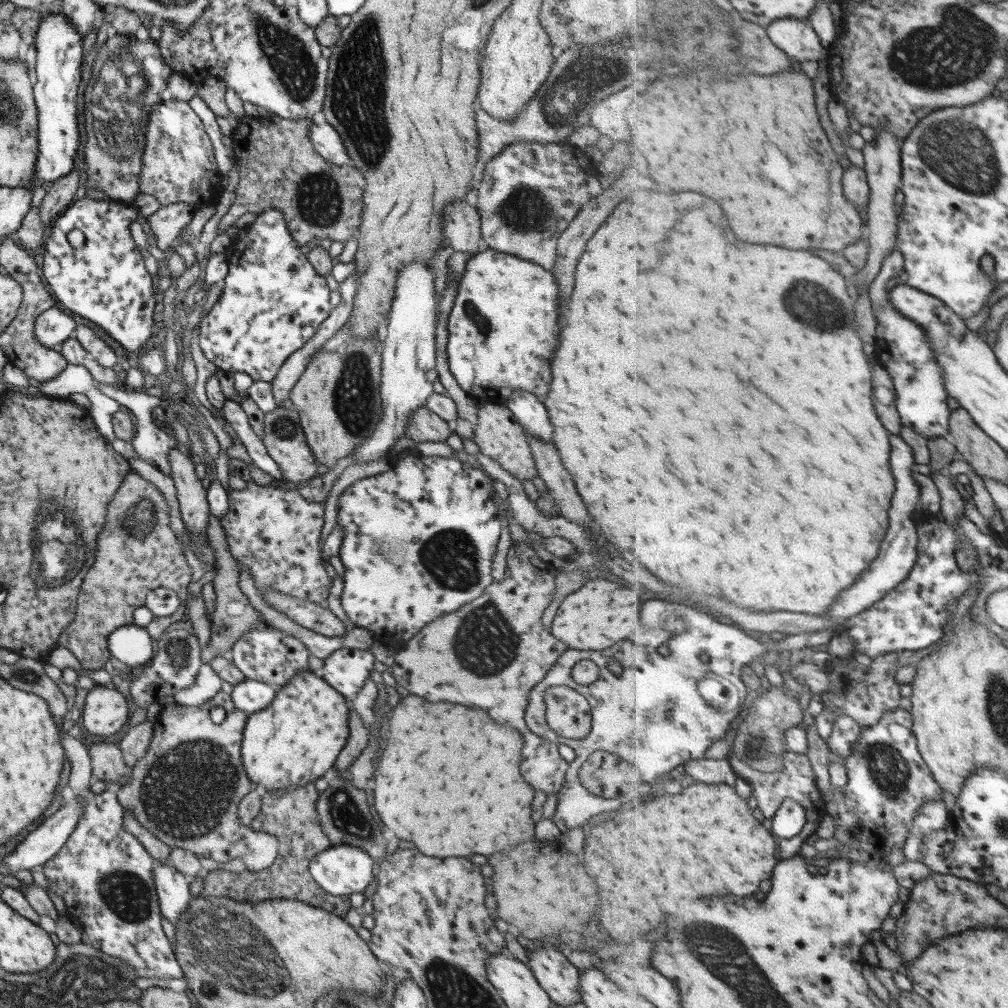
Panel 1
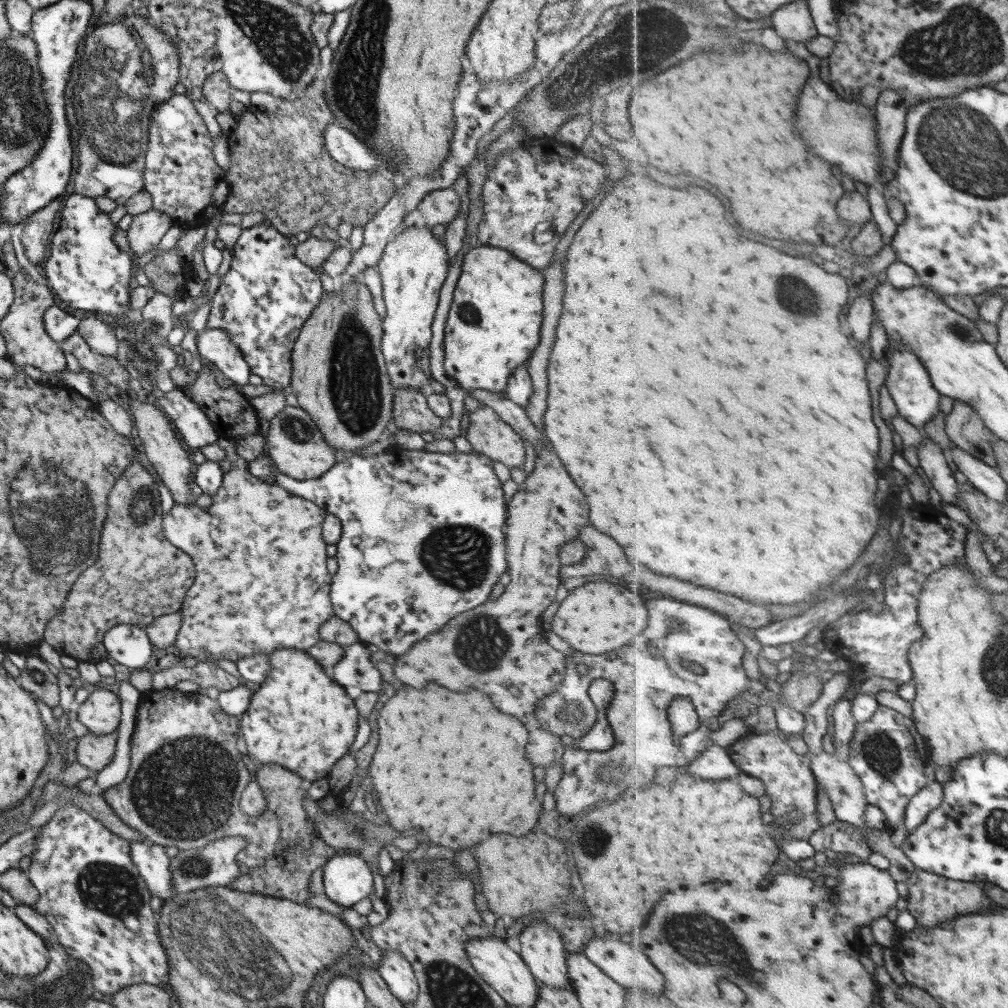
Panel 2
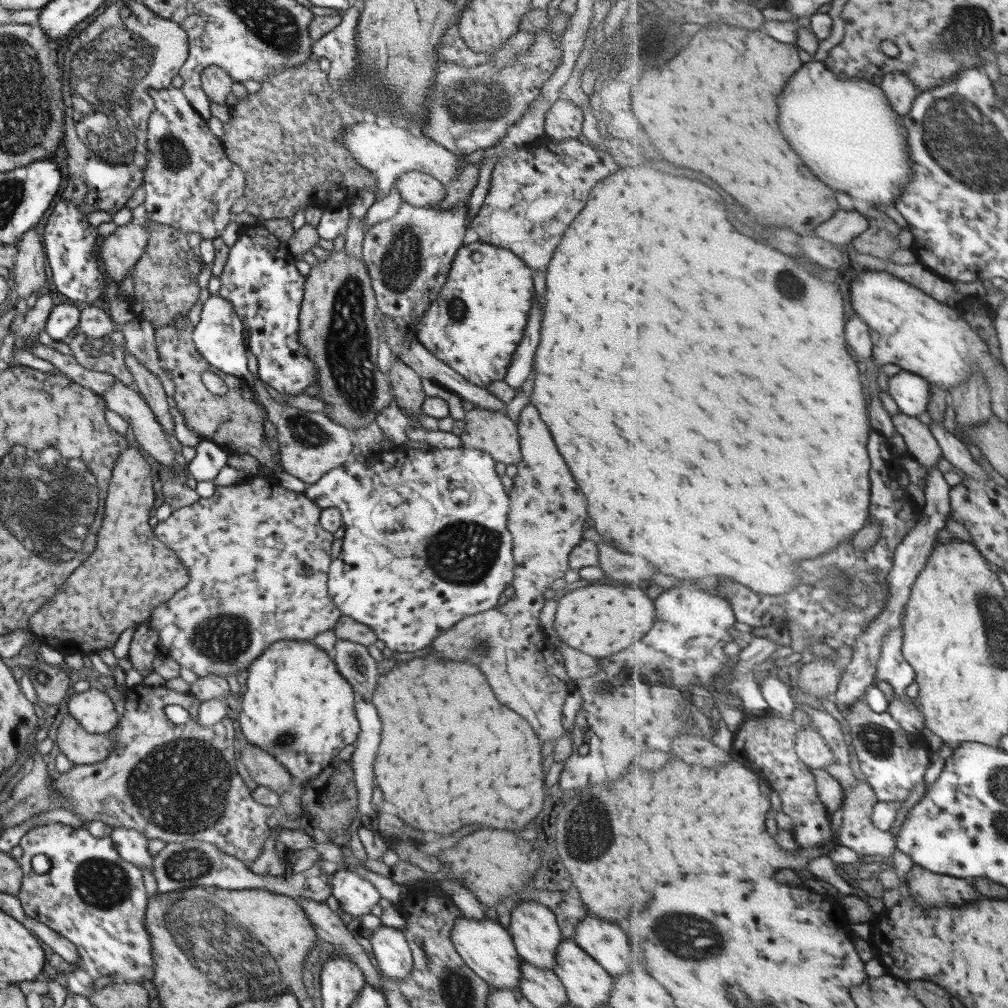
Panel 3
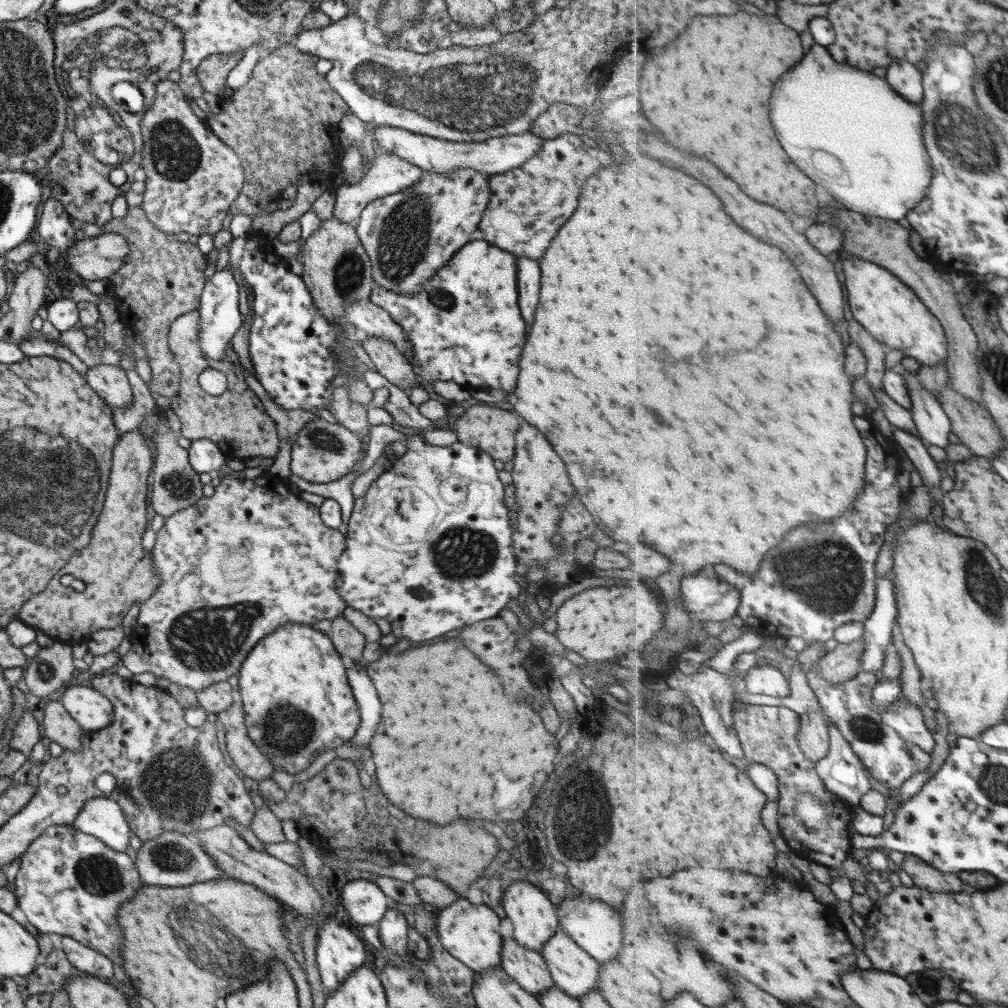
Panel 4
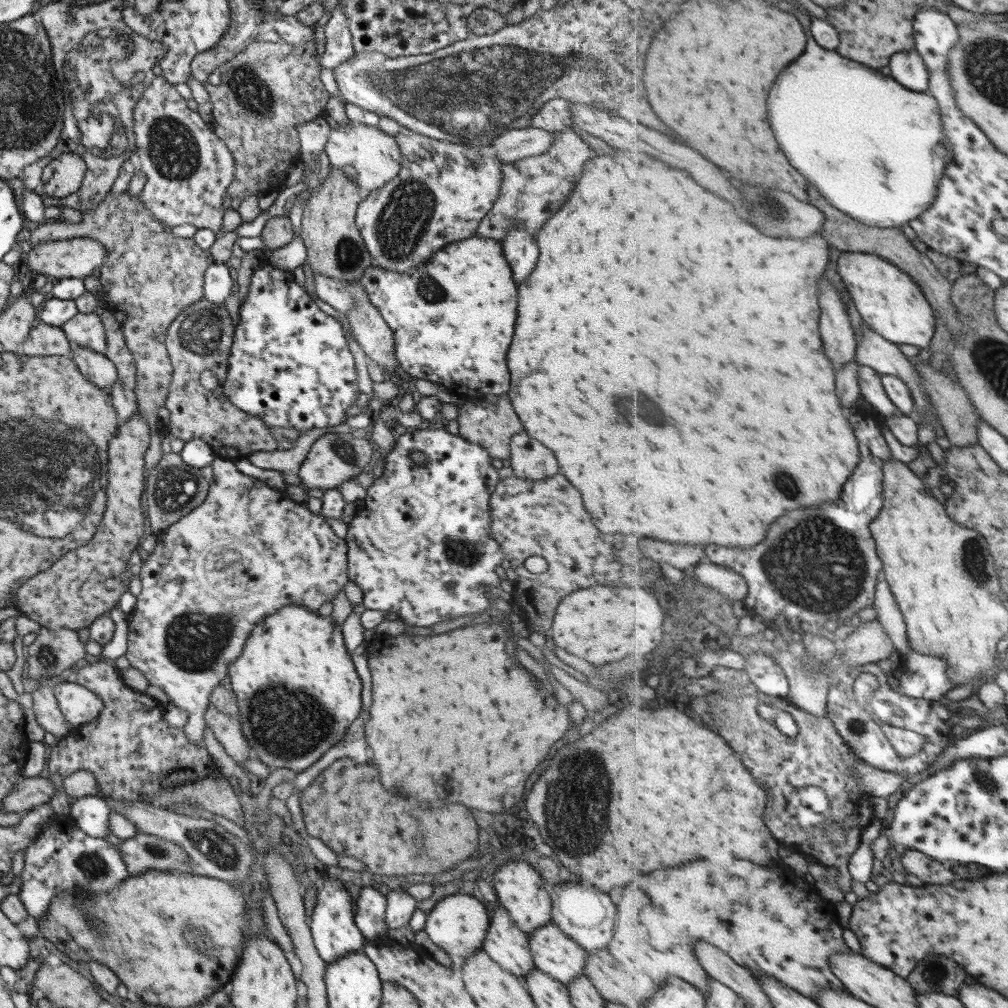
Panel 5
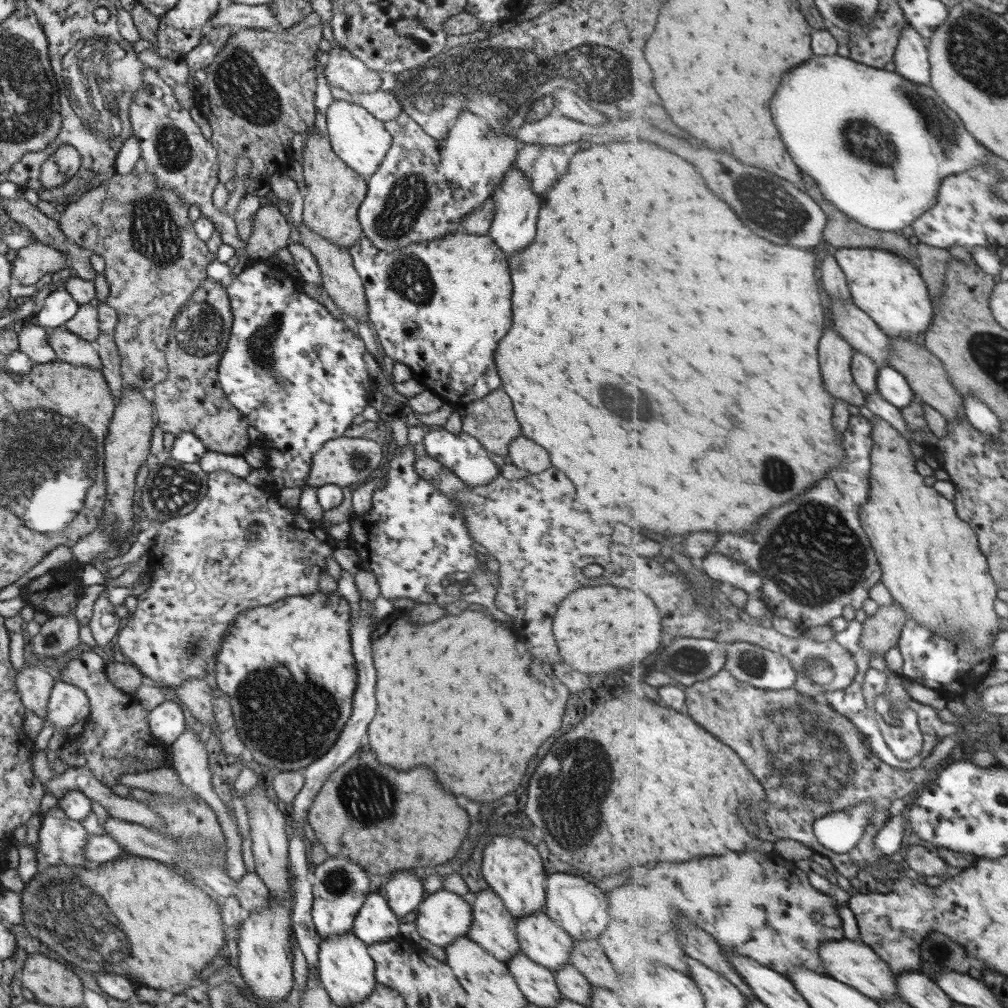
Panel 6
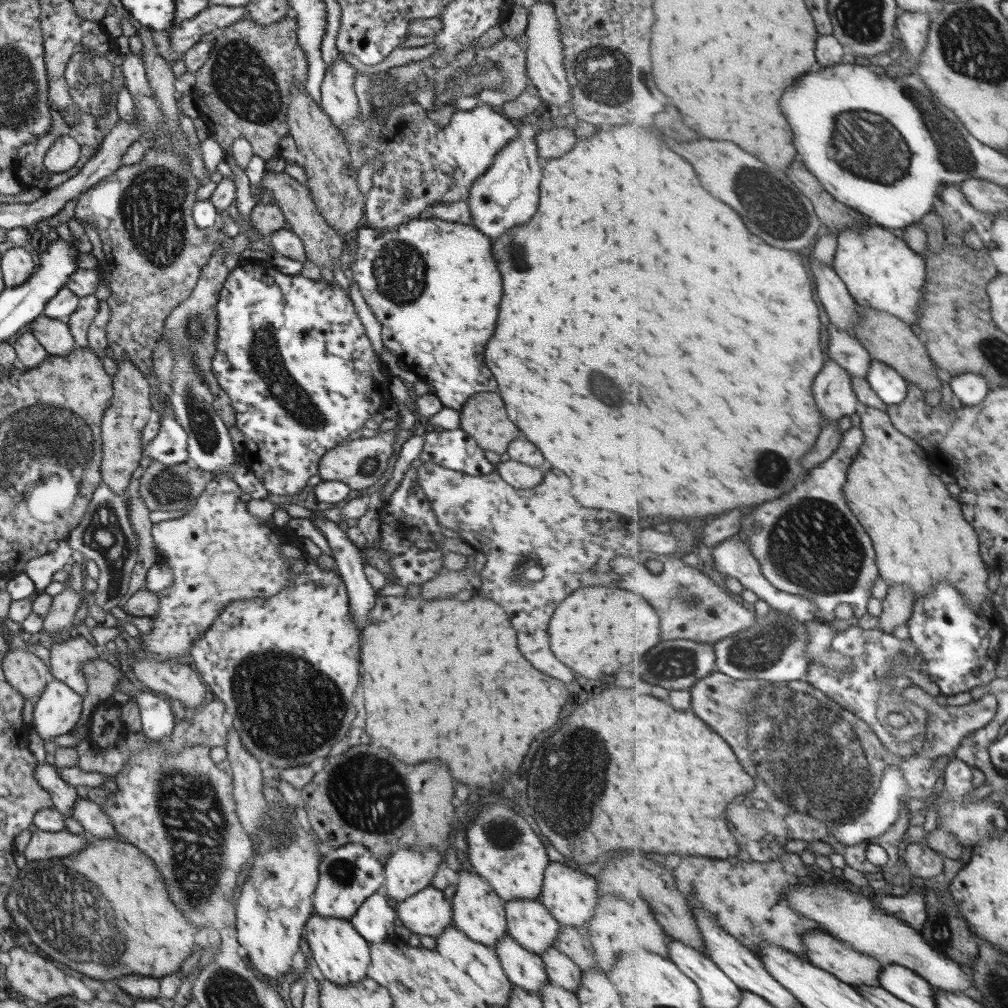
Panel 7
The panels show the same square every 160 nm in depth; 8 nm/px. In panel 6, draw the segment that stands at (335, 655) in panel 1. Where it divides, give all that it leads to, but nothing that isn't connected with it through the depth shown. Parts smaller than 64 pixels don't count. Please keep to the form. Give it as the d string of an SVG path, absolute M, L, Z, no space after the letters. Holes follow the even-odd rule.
M443 429L429 431L424 433L421 444L429 457L440 462L464 482L464 489L487 484L499 474L499 468L487 457L487 452L479 441L467 433L452 433ZM407 443L389 461L387 482L383 489L375 489L371 495L370 509L367 512L353 515L348 538L349 546L359 557L358 570L370 572L375 577L379 595L392 602L394 598L409 598L416 605L421 603L445 606L459 598L449 597L444 593L445 585L451 581L456 572L473 572L479 568L481 557L473 550L473 540L464 525L462 514L456 510L451 500L441 490L416 474L414 469L415 455L413 444Z

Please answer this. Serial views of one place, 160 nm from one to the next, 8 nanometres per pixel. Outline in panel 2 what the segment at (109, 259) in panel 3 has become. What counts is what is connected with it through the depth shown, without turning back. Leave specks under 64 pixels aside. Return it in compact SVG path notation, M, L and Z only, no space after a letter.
M154 209L133 215L126 230L130 254L140 256L153 248L171 225L173 218Z

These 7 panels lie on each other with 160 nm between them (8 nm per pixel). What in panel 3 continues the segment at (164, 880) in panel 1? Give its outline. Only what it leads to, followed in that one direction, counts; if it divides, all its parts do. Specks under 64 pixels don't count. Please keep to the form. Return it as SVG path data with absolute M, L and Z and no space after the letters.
M114 826L107 827L106 835L112 840L115 850L123 860L134 864L136 867L145 866L145 868L150 870L152 856L147 853L147 838L143 834L133 829L117 828L117 826Z

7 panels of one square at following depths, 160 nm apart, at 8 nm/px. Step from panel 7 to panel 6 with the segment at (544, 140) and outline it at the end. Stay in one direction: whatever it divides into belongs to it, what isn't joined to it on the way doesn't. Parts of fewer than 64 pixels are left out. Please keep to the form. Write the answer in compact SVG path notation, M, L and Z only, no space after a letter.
M575 142L561 146L523 145L513 165L526 174L535 196L543 198L542 194L566 171L571 155L579 150Z

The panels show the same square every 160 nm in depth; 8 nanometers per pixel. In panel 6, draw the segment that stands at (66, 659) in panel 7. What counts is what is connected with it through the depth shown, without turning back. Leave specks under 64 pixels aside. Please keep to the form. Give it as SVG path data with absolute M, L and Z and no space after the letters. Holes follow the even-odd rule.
M84 651L60 666L62 682L75 686L85 693L89 704L89 712L83 732L56 751L67 767L87 767L92 775L105 786L111 787L121 774L146 772L153 768L161 768L160 761L166 757L164 747L151 736L147 726L146 713L142 712L139 701L130 693L119 691L107 681L104 666L107 659L92 651ZM123 759L130 760L130 766L122 764ZM137 764L137 765L135 765Z

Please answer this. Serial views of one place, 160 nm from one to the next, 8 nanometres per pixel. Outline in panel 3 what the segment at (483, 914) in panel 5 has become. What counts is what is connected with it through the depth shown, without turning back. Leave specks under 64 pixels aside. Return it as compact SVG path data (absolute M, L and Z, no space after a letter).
M461 915L454 920L451 927L450 941L461 960L491 988L518 990L520 957L516 953L508 930L496 920L488 917L476 920Z

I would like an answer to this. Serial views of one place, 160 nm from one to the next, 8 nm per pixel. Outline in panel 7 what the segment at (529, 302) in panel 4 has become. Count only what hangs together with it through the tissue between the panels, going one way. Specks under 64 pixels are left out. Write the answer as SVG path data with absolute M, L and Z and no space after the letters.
M526 117L515 122L517 140L511 140L507 146L495 153L486 172L477 177L468 190L466 204L471 215L471 225L487 236L497 238L497 234L503 234L509 226L527 220L537 208L541 160L533 142L539 126L535 125L532 119Z

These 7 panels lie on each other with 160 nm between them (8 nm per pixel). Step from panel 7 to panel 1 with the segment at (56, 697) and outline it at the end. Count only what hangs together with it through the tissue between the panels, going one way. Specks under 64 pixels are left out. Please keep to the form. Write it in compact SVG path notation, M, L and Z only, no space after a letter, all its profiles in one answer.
M113 684L94 686L85 695L82 724L88 736L111 736L128 720L127 710L125 697Z

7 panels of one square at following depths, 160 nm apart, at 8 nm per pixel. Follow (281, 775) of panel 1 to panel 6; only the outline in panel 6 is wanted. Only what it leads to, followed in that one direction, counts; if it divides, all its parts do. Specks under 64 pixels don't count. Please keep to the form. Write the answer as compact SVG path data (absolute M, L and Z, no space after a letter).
M317 589L305 596L285 597L274 604L257 606L243 610L235 622L230 624L219 643L218 653L214 656L213 678L217 688L224 692L234 720L234 727L239 740L243 743L246 755L263 767L277 768L279 771L299 771L308 764L326 754L327 750L337 740L345 720L351 714L351 694L355 690L355 661L350 647L350 624L348 602L336 591L328 595Z

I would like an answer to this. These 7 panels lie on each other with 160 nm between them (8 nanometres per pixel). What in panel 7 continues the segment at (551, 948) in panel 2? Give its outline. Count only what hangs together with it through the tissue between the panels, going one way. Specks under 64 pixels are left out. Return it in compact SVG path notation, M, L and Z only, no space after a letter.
M503 802L485 804L477 818L465 826L467 857L475 874L484 878L503 901L537 900L546 869L547 855L539 838L533 834L525 818L517 816Z

